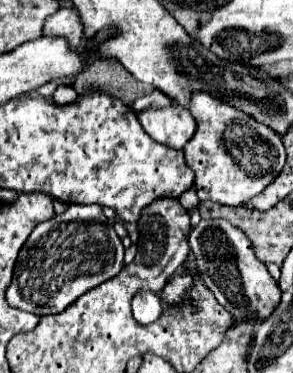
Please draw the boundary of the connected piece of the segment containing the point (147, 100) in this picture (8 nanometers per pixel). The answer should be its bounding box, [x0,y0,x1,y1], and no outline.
[130,93,172,113]

